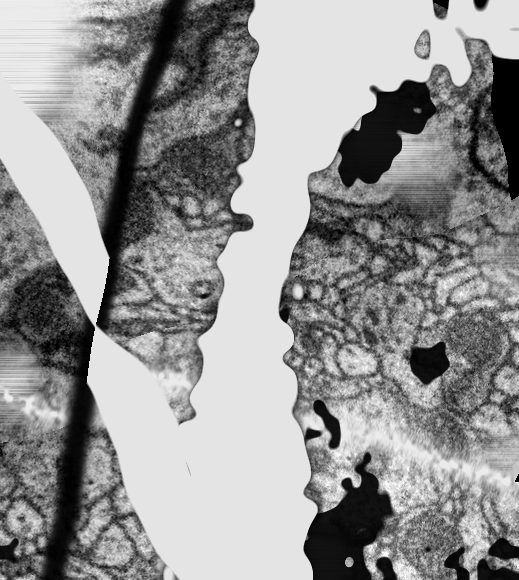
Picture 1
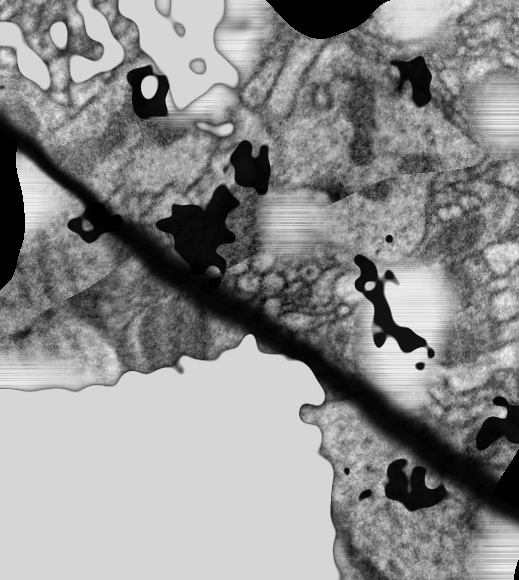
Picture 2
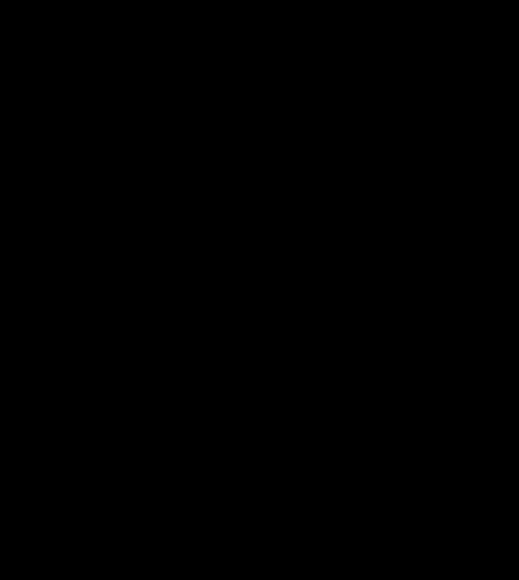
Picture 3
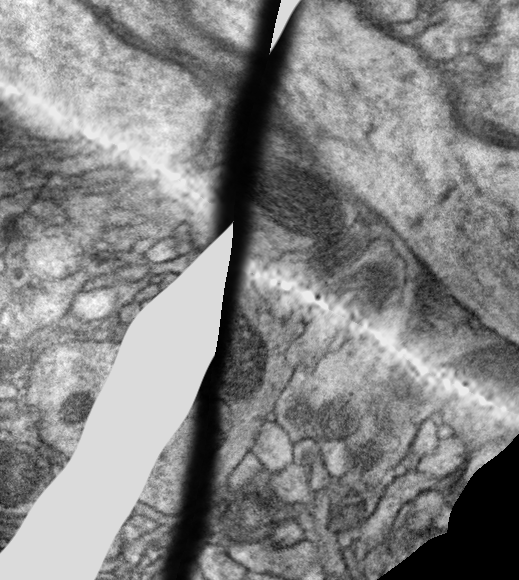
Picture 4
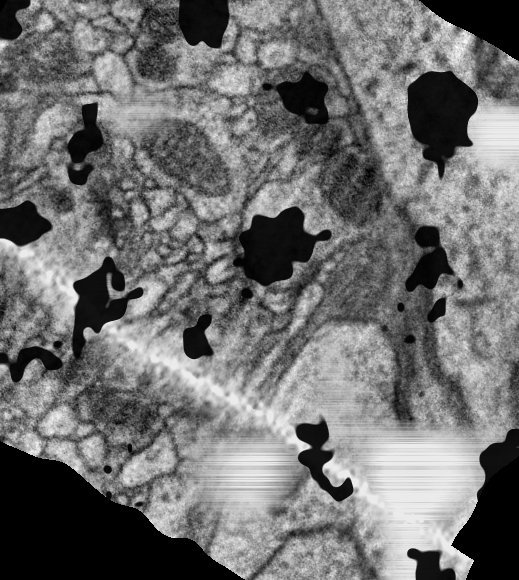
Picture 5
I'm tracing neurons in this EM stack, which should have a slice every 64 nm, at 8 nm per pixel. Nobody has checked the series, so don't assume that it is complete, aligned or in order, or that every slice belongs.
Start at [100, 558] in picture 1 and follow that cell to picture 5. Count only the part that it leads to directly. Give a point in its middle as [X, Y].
[89, 39]

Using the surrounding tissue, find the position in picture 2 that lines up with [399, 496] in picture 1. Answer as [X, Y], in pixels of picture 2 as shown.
[448, 141]

